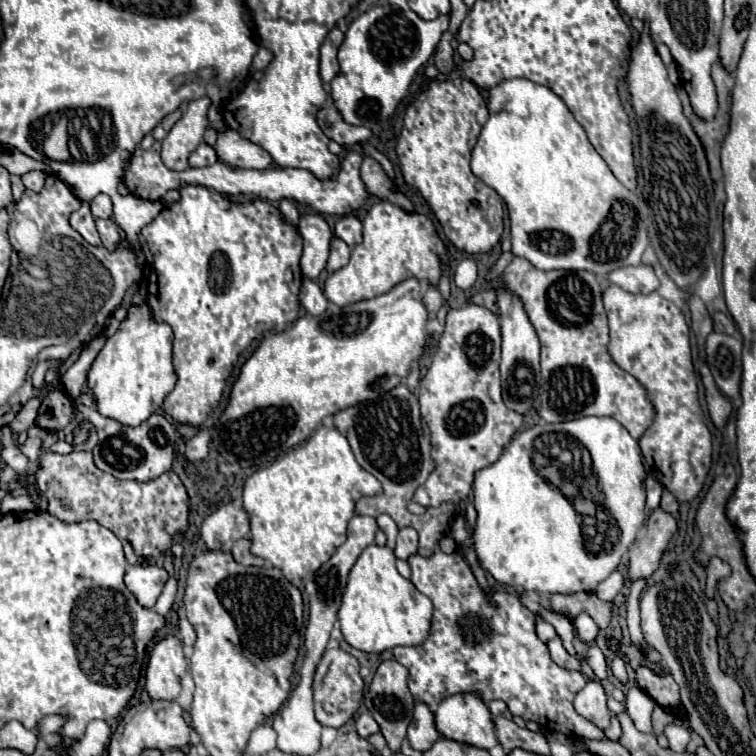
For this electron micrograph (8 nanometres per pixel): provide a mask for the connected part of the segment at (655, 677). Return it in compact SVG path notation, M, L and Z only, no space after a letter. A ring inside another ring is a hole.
M644 663L636 671L636 683L658 705L662 705L664 709L670 709L674 715L680 715L680 717L684 715L684 707L682 707L680 695L678 695L678 685L676 685L676 681L668 673L660 675L658 671L654 671L652 667L648 667Z

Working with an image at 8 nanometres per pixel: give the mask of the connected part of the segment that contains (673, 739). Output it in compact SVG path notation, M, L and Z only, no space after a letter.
M670 723L670 725L666 725L664 735L668 737L672 751L676 751L676 753L684 753L686 751L686 745L690 741L690 731L686 727Z

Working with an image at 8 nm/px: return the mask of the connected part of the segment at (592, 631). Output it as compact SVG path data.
M580 613L580 617L574 619L574 629L576 629L576 637L588 645L592 645L598 635L598 625L586 613Z

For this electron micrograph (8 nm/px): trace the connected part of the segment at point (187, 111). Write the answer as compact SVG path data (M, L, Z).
M208 97L194 99L184 107L184 115L161 141L161 160L172 171L184 171L188 167L190 153L202 143L208 127L206 113L212 101Z

